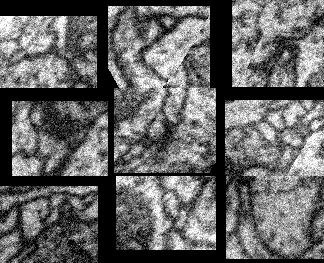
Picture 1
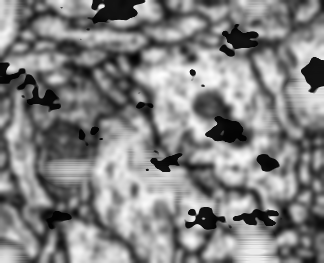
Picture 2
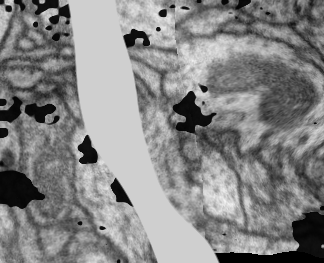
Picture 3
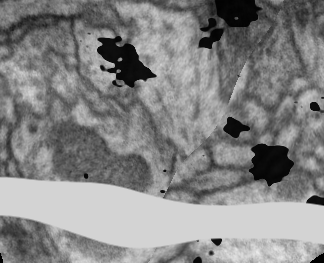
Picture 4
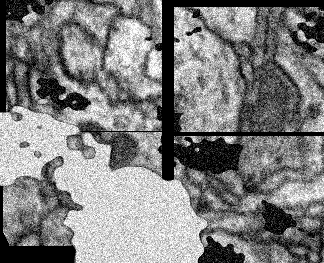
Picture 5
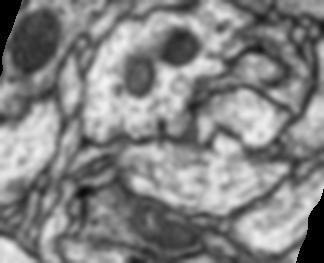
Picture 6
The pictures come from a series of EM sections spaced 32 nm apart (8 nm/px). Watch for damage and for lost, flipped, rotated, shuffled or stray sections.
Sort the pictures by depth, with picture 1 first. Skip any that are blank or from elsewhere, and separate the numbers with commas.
1, 4, 3, 6, 5, 2

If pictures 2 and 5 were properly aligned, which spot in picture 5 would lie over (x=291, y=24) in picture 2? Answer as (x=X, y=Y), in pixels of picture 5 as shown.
(x=41, y=231)

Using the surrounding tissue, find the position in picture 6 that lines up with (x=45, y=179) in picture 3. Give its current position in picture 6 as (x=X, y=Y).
(x=161, y=233)

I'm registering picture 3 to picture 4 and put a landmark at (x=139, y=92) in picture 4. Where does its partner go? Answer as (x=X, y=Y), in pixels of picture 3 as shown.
(x=186, y=169)

